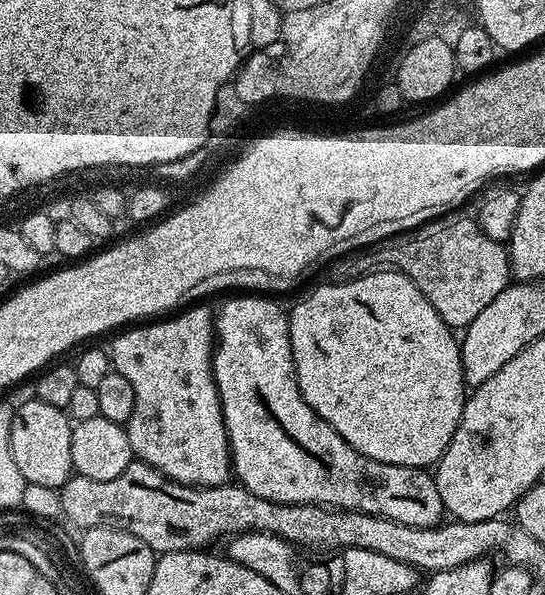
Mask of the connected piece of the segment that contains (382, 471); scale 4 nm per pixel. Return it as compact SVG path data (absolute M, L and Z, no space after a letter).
M238 293L230 298L234 297L216 311L214 380L222 406L222 423L230 442L232 475L240 486L273 503L316 503L320 507L388 517L400 521L400 525L439 526L444 508L440 489L429 470L401 467L361 455L304 401L292 357L290 321L284 307L282 311L280 304L262 293Z

